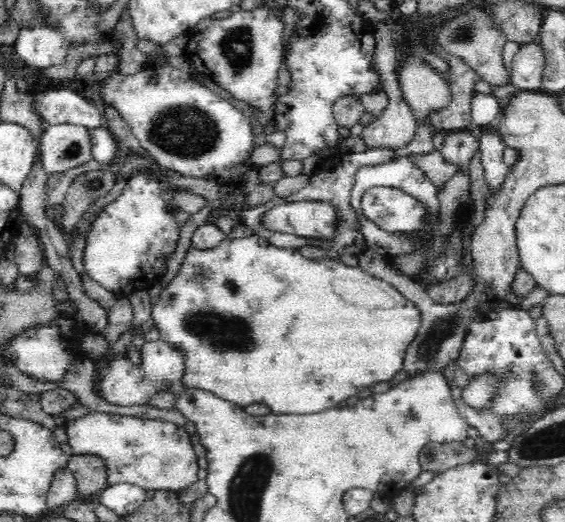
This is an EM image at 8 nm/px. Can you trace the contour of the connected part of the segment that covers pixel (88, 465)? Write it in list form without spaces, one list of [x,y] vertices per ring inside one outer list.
[[[71,454],[66,468],[75,476],[80,499],[91,499],[108,486],[107,468],[98,455]]]

